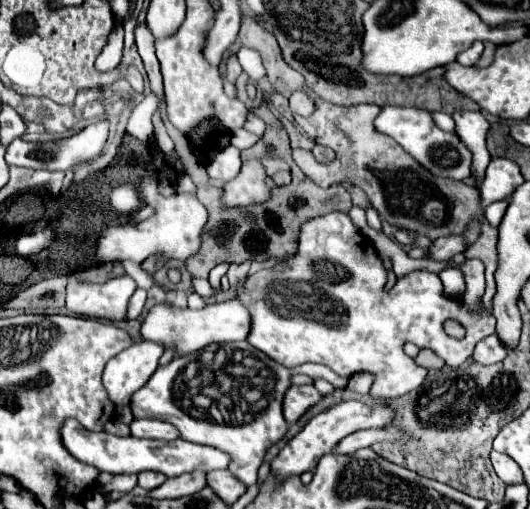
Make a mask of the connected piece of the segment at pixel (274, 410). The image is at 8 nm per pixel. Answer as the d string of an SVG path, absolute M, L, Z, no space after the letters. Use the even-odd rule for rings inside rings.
M249 342L219 344L219 350L215 346L209 346L193 354L187 354L183 358L175 358L165 368L157 368L151 380L139 392L133 394L131 410L135 418L157 418L157 420L165 420L173 424L181 432L183 440L205 444L205 446L221 446L221 450L231 456L229 470L241 482L251 486L257 480L257 470L263 464L267 448L277 444L287 434L289 424L283 418L281 400L285 396L285 390L289 390L291 386L293 374L301 374L301 370L285 368L273 362L269 356L261 354L257 348L249 346ZM215 384L219 384L219 392L213 388Z

